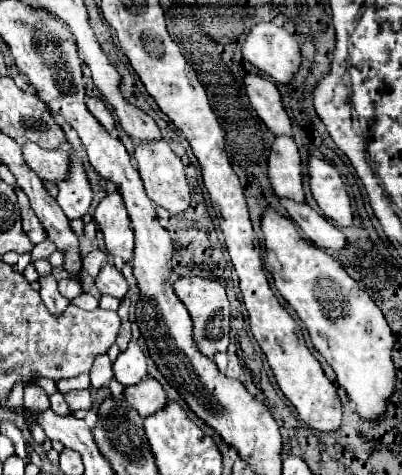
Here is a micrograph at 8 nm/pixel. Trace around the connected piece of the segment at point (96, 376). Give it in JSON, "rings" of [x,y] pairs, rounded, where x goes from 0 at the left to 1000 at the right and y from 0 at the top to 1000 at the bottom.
{"rings":[[[246,747],[226,773],[226,811],[266,811],[281,794],[271,747]]]}

